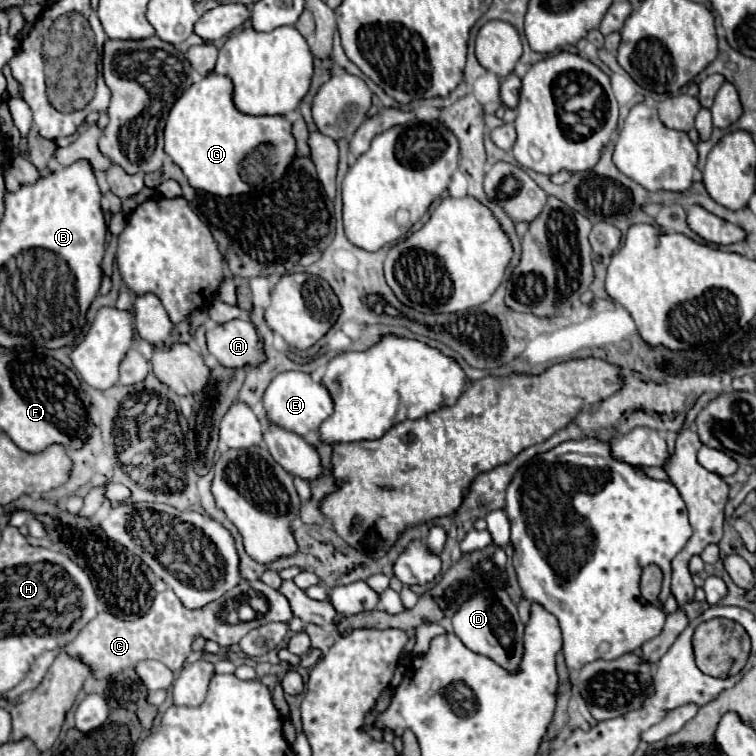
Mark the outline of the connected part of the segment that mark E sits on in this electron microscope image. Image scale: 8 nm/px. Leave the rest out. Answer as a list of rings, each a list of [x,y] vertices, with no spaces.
[[[303,371],[279,373],[265,391],[263,407],[265,407],[267,421],[275,425],[283,425],[285,429],[299,433],[301,437],[307,437],[313,431],[317,431],[319,425],[333,413],[333,401],[331,401],[327,387],[323,383],[313,381],[311,375]]]

